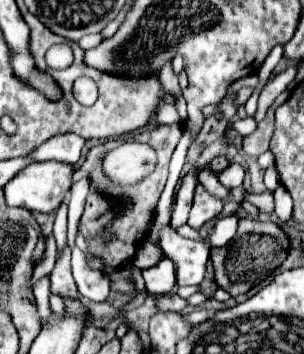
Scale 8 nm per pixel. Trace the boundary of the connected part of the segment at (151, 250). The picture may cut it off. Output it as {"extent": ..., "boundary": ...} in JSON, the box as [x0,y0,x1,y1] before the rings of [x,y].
{"extent":[133,241,163,271],"boundary":[[[143,241],[143,243],[139,245],[139,249],[137,249],[137,253],[135,253],[133,265],[143,271],[143,269],[149,269],[149,267],[153,267],[155,263],[159,263],[161,257],[163,257],[163,251],[161,251],[157,245]]]}

